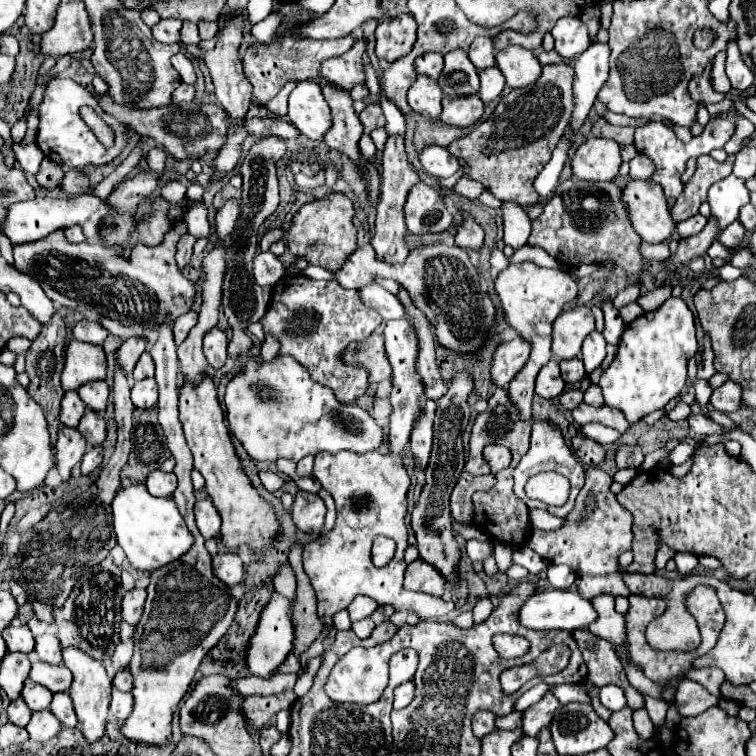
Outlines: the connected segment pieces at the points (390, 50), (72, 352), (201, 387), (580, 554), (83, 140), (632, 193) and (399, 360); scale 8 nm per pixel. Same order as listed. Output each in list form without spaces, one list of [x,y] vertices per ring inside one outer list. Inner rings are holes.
[[[399,14],[395,18],[389,18],[381,22],[375,30],[377,36],[377,56],[395,62],[397,58],[405,56],[411,52],[417,40],[417,26],[411,14]]]
[[[69,340],[65,350],[65,368],[61,372],[63,390],[77,390],[83,382],[103,380],[107,370],[105,352],[101,346]]]
[[[205,374],[199,382],[185,382],[179,386],[179,418],[187,436],[187,444],[193,452],[193,468],[203,474],[205,490],[223,518],[223,542],[231,548],[247,544],[255,550],[255,554],[269,550],[269,544],[277,532],[275,514],[271,506],[255,492],[249,478],[241,470],[241,462],[233,450],[229,430],[223,422],[217,388],[209,374]]]
[[[589,468],[585,472],[585,486],[581,488],[575,504],[575,518],[565,516],[565,524],[559,530],[533,530],[527,538],[531,550],[535,550],[547,564],[567,564],[575,574],[591,574],[605,576],[613,572],[621,572],[619,556],[631,548],[633,542],[633,516],[621,504],[617,504],[615,494],[611,492],[613,478],[605,474],[601,468]],[[593,492],[597,496],[597,510],[585,520],[579,522],[581,510],[585,506],[587,494]]]
[[[53,78],[45,90],[45,96],[43,96],[43,102],[41,102],[41,108],[39,108],[39,132],[37,132],[37,146],[41,148],[41,152],[57,162],[59,166],[63,168],[75,168],[75,170],[85,170],[89,166],[101,166],[101,164],[107,164],[111,162],[113,158],[117,158],[121,154],[121,150],[125,148],[127,144],[127,136],[125,136],[125,126],[121,126],[115,118],[107,116],[103,112],[103,108],[99,106],[97,98],[89,94],[87,88],[83,88],[81,84],[77,84],[75,80],[63,80],[63,78]],[[81,106],[91,106],[97,116],[109,124],[113,128],[113,134],[115,134],[115,142],[111,148],[105,148],[97,136],[93,134],[93,130],[83,122],[79,110]]]
[[[631,180],[621,190],[621,198],[633,230],[643,242],[659,244],[671,236],[675,224],[669,216],[665,194],[653,180]]]
[[[407,318],[395,320],[395,322],[387,322],[385,326],[385,350],[387,350],[387,358],[393,366],[393,392],[391,392],[391,422],[389,422],[389,448],[391,452],[403,452],[403,448],[407,446],[409,438],[411,438],[411,430],[413,430],[413,422],[417,422],[419,414],[423,414],[423,404],[421,404],[421,396],[425,392],[421,374],[417,372],[415,364],[417,364],[417,356],[419,356],[419,346],[411,346],[409,344],[409,328],[413,324]]]

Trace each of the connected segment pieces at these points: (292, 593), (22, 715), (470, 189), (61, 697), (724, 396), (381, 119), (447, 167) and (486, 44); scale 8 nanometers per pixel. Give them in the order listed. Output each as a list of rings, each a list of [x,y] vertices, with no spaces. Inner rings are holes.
[[[289,563],[281,565],[273,579],[275,590],[283,594],[288,600],[294,602],[296,598],[297,581],[294,571]]]
[[[23,698],[13,700],[7,708],[7,714],[9,714],[9,720],[17,726],[27,726],[27,722],[31,720],[31,710],[27,708],[27,702]]]
[[[463,175],[455,184],[453,190],[457,194],[475,200],[479,198],[485,188],[481,183],[471,179],[467,175]]]
[[[57,692],[53,696],[53,702],[51,702],[49,710],[53,714],[57,714],[57,718],[61,720],[61,724],[65,724],[67,728],[75,728],[77,726],[77,714],[73,710],[73,702],[71,702],[71,698],[69,698],[67,692]]]
[[[733,380],[715,388],[711,394],[711,406],[723,414],[737,410],[739,404],[741,404],[741,386]]]
[[[375,104],[375,106],[369,106],[359,113],[359,120],[361,121],[364,133],[369,134],[371,130],[384,127],[386,124],[385,116],[381,112],[381,106]]]
[[[429,146],[419,154],[419,160],[423,164],[423,168],[433,174],[435,178],[451,178],[453,174],[457,174],[461,170],[461,164],[457,162],[457,158],[453,158],[445,148],[439,146]],[[445,172],[453,172],[453,174],[445,174]]]
[[[479,36],[469,48],[469,60],[475,64],[477,70],[495,66],[495,44],[491,38]]]

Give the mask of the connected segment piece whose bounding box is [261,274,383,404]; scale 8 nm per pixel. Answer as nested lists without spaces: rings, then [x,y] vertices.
[[[285,274],[273,288],[271,308],[261,322],[265,332],[281,340],[279,352],[307,366],[311,378],[331,388],[339,402],[351,404],[367,392],[369,372],[363,366],[347,364],[343,354],[351,342],[363,342],[383,318],[363,304],[359,290],[345,290],[337,282],[317,282],[301,274]]]

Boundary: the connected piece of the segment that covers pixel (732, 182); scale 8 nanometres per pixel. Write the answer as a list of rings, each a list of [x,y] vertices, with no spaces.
[[[733,174],[721,178],[709,188],[711,214],[717,218],[721,230],[737,220],[739,208],[747,202],[749,202],[749,190],[745,186],[745,180]]]

